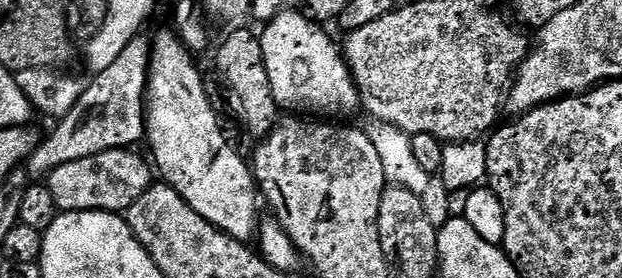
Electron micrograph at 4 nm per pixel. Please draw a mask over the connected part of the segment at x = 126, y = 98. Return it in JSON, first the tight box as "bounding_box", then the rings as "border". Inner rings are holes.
{"bounding_box":[25,38,149,177],"border":[[[136,38],[121,50],[117,62],[94,77],[92,84],[84,87],[81,98],[69,110],[69,114],[58,117],[55,129],[44,140],[36,143],[35,151],[27,157],[25,168],[35,176],[46,177],[57,166],[65,166],[65,162],[77,162],[81,158],[89,158],[93,154],[101,154],[114,148],[130,149],[145,136],[145,69],[149,63],[148,45],[142,44],[142,39]]]}

